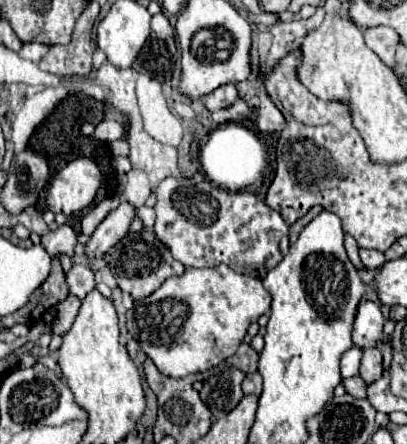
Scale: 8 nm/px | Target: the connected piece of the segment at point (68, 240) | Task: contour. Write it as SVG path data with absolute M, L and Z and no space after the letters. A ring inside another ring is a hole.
M64 224L59 226L55 231L47 231L41 237L41 245L53 255L57 257L59 253L67 253L69 257L73 257L73 247L77 243L77 234L74 229Z

